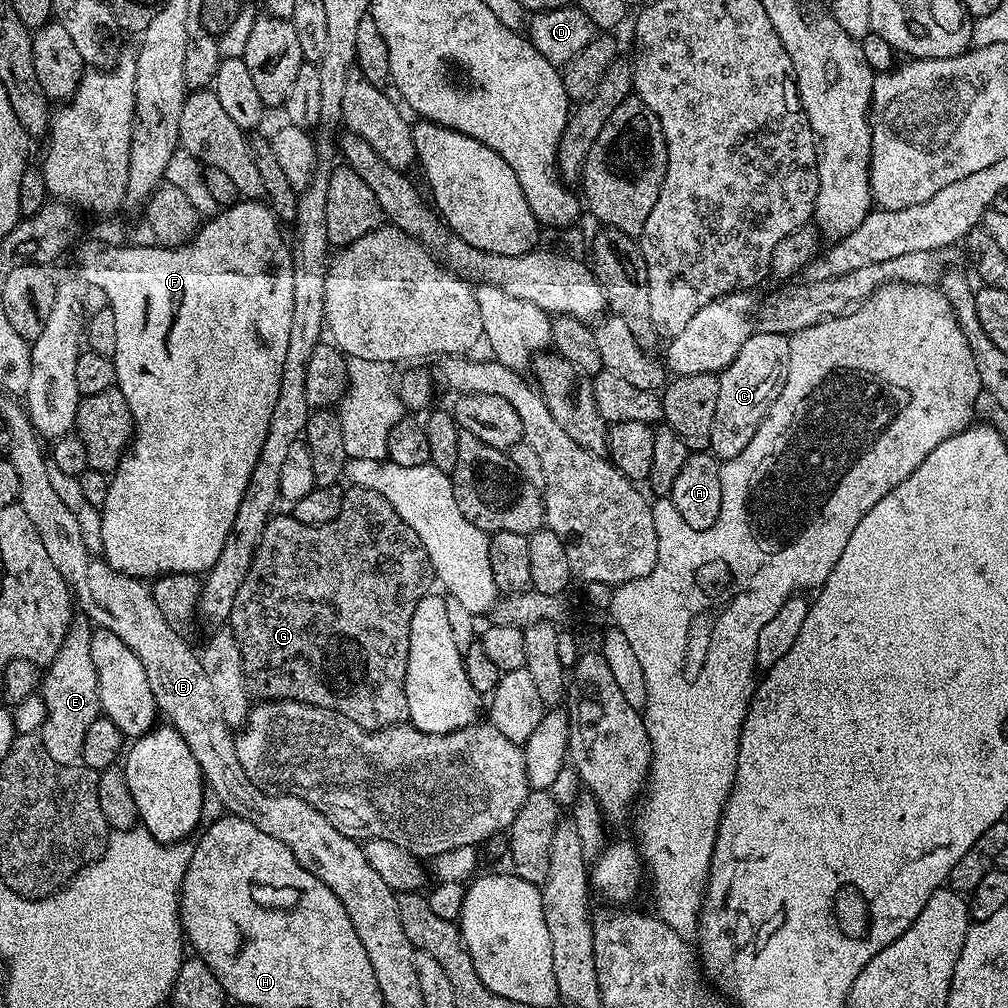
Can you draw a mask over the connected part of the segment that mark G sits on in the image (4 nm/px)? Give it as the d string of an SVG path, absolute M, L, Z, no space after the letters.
M349 487L344 494L341 513L346 514L348 532L350 532L350 536L346 540L346 548L344 548L344 574L338 572L342 568L340 556L338 556L338 560L336 560L336 556L332 556L334 548L332 546L326 548L326 544L322 542L322 532L316 532L316 526L306 526L290 514L273 515L262 534L262 542L254 554L250 574L246 574L237 596L234 597L234 606L228 613L227 623L242 650L244 679L253 697L260 696L256 698L261 701L297 700L303 704L313 704L315 708L334 710L354 722L358 722L358 726L369 730L386 728L390 724L401 723L408 714L404 683L406 682L406 662L410 654L410 618L414 618L414 610L418 607L418 602L422 602L422 598L429 595L431 588L428 587L434 584L432 563L426 562L428 556L426 546L422 546L418 534L414 534L410 538L410 526L402 526L402 522L398 522L398 514L394 510L394 506L390 506L390 502L386 502L386 498L382 498L382 494L378 494L375 490Z

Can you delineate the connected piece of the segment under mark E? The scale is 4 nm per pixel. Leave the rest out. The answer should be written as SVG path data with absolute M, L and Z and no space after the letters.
M83 614L77 615L72 625L68 627L68 633L58 654L51 657L49 664L52 665L49 666L48 672L46 668L40 681L38 695L45 702L45 720L38 735L40 741L46 746L46 754L50 754L50 758L54 758L54 762L59 764L75 764L81 759L86 732L90 729L91 723L102 716L98 694L98 674L94 670L94 658L90 654L93 631L92 621Z

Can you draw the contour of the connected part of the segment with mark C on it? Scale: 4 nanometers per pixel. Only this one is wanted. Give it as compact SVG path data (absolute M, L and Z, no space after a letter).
M753 331L750 338L742 344L742 350L726 366L723 372L719 373L718 382L718 407L714 410L714 426L710 426L710 451L717 460L723 462L730 458L738 458L746 446L750 446L750 438L758 430L758 426L766 418L770 406L778 398L782 386L786 382L786 370L790 366L790 339L782 334L770 334L769 332Z

